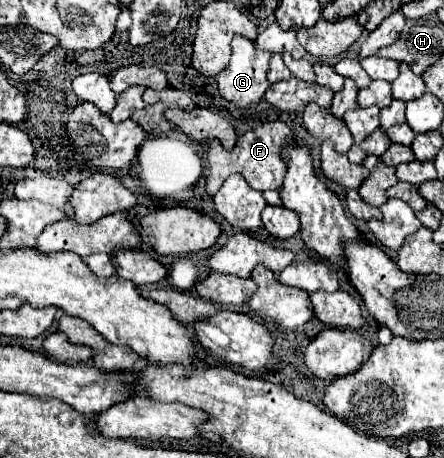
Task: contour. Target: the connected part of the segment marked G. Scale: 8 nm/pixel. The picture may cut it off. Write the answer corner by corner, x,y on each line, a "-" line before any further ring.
237,35
233,39
233,51
231,51
231,59
227,63
227,67
217,75
217,87
219,87
219,95
225,99
225,101
231,101
235,103
239,109
249,109
251,105
257,105
269,83
267,83
267,69
269,69
269,57
271,53
269,51
261,51
255,47
253,41

